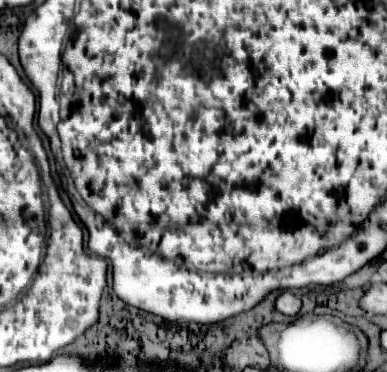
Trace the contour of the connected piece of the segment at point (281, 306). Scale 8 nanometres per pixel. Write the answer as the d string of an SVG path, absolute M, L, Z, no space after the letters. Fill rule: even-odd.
M282 292L278 298L276 298L276 310L280 310L282 314L286 314L286 316L294 316L298 310L300 310L300 306L302 306L302 300L300 300L300 296L298 294L294 294L294 292Z

